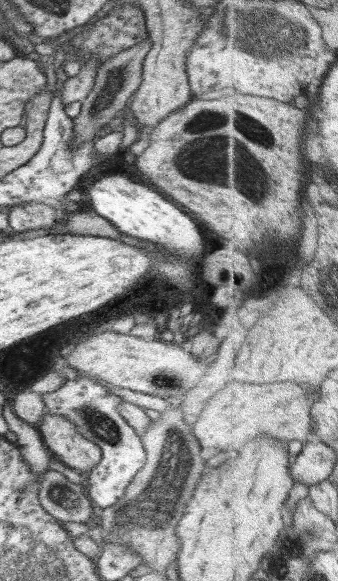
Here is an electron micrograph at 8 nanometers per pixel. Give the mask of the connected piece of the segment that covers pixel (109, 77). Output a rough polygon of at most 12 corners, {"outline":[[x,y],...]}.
{"outline":[[153,41],[100,65],[72,119],[78,148],[126,106],[140,86]]}

